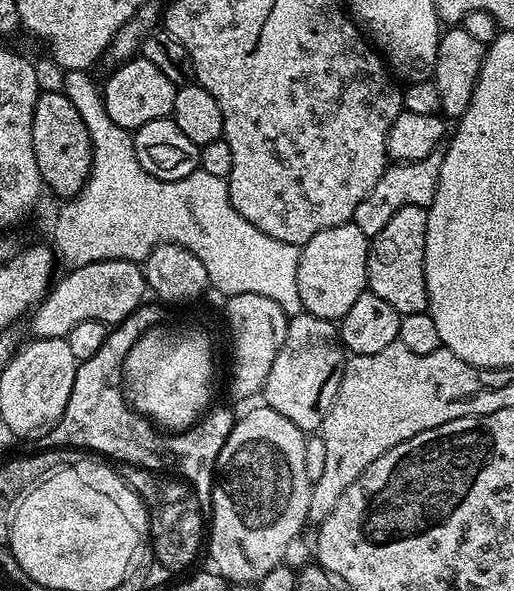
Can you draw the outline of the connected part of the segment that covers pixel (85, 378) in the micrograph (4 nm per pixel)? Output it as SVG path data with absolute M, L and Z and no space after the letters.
M141 304L137 310L130 312L130 316L126 316L126 320L115 323L109 329L106 344L102 344L102 348L98 348L90 360L77 365L74 388L70 388L70 400L66 400L66 412L62 412L62 420L58 420L56 427L42 439L43 449L77 446L80 450L97 450L100 454L108 454L112 450L112 430L128 442L144 442L151 436L153 423L143 414L137 413L131 405L123 404L112 414L112 394L119 395L124 384L124 357L144 331L159 327L164 322L165 307L160 304L148 305Z

